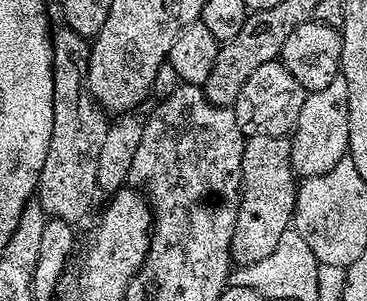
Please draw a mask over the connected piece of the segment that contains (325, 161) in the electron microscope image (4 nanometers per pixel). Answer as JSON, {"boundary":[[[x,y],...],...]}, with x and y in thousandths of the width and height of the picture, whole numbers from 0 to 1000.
{"boundary":[[[935,249],[899,262],[877,302],[856,302],[831,319],[823,355],[812,369],[807,419],[790,445],[790,542],[796,571],[809,591],[864,588],[935,522],[951,518],[948,502],[948,292]]]}

